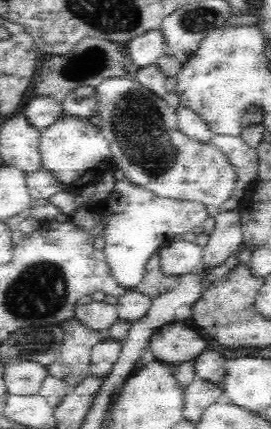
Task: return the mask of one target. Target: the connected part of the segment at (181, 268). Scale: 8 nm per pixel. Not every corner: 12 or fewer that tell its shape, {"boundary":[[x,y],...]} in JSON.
{"boundary":[[178,239],[158,252],[160,272],[191,273],[201,247]]}

